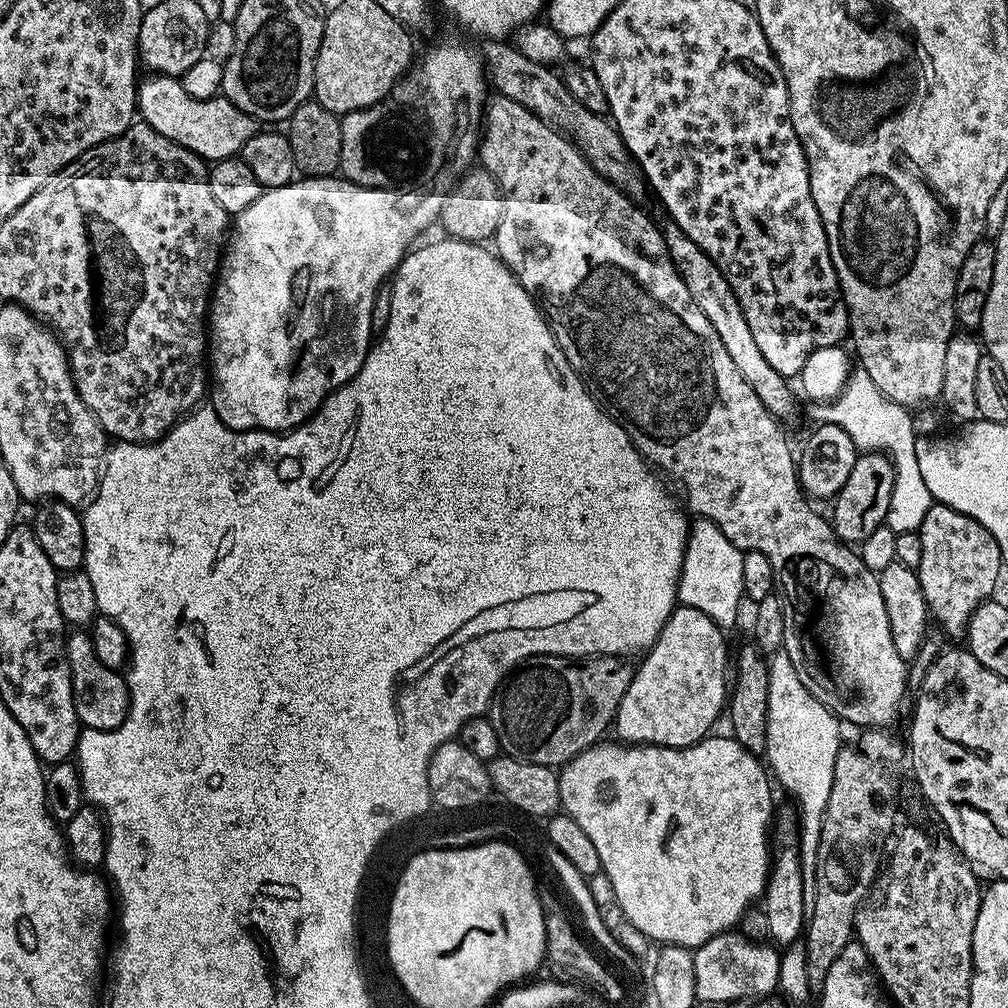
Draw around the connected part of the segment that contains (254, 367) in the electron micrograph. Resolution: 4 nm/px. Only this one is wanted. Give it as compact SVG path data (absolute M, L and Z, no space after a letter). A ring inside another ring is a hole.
M313 176L296 178L281 188L261 191L254 206L246 206L246 210L235 213L230 243L222 252L218 279L214 284L214 299L210 304L210 407L218 414L218 418L222 418L222 422L226 422L226 426L233 428L236 433L289 432L290 429L313 419L320 403L337 392L343 384L350 382L350 378L354 378L354 374L358 374L358 370L363 366L364 357L374 340L370 326L372 299L395 273L397 266L403 262L413 245L421 239L419 236L432 223L437 223L441 215L441 205L440 196L427 196L424 192L404 192L399 196L391 186L364 188L343 178Z

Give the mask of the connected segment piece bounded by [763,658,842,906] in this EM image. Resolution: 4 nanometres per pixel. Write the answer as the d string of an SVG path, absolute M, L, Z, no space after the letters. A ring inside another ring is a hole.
M786 658L776 659L771 661L768 670L770 690L763 755L775 783L779 787L781 784L796 799L794 812L799 823L802 883L805 886L805 902L811 906L814 902L814 874L818 862L818 842L822 838L822 818L826 814L826 801L834 781L835 758L842 745L842 724L829 708L822 706L822 702L810 694L810 690L806 690L806 686L802 686L802 678L798 678L794 662Z

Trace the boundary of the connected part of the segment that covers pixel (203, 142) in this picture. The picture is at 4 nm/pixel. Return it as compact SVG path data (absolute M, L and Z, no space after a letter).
M149 75L149 80L141 79L136 93L138 116L149 124L162 138L190 150L205 162L231 160L244 148L244 143L254 138L258 131L258 121L247 116L228 97L217 94L199 100L186 94L183 83L174 76Z

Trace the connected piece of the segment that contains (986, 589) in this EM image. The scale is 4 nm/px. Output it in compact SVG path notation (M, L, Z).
M933 503L918 531L922 542L922 558L920 565L916 567L916 577L920 579L931 619L940 623L940 628L946 635L963 637L968 631L968 620L974 610L995 593L992 591L1000 580L1002 561L998 542L974 518L938 503Z

